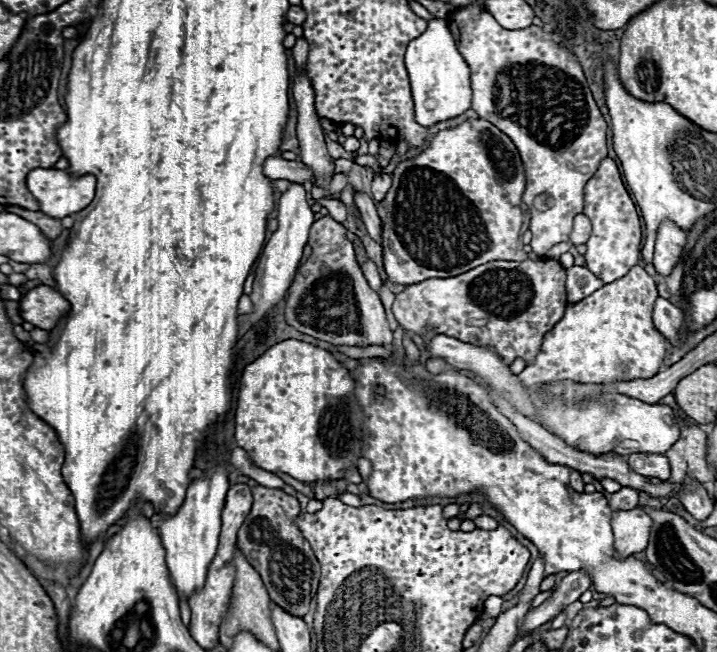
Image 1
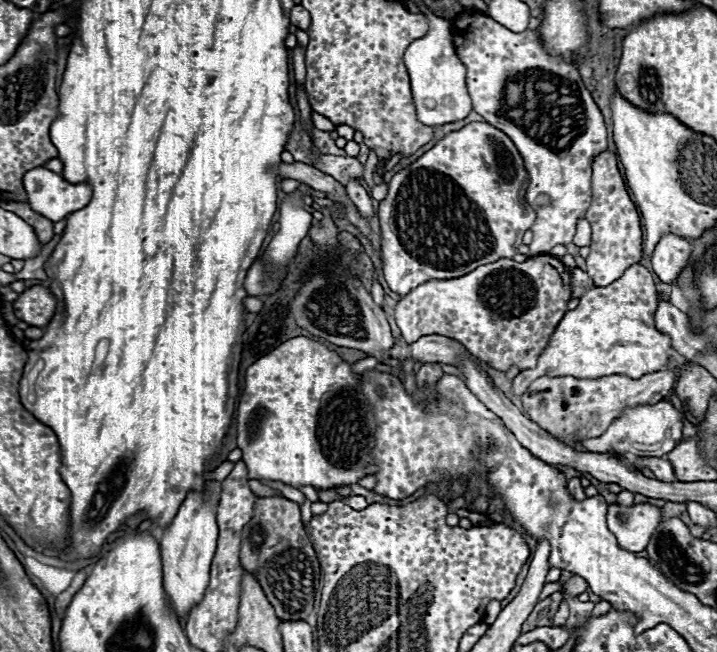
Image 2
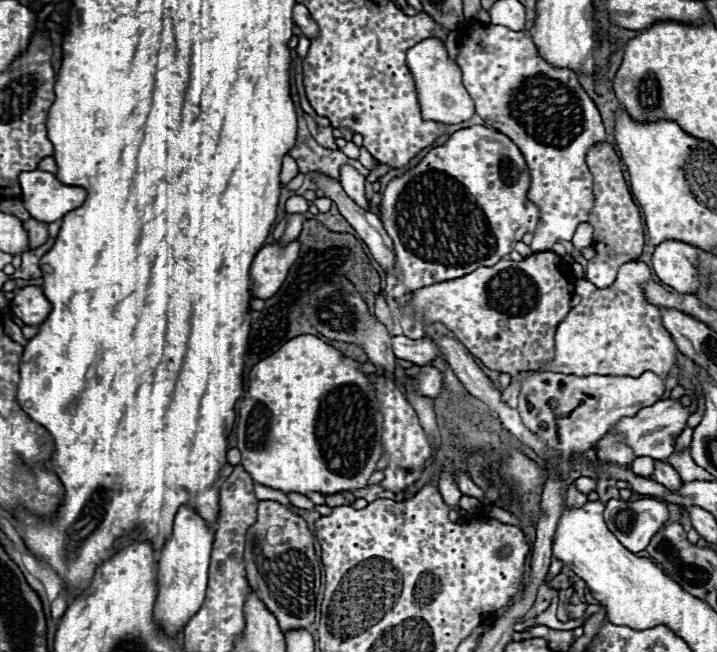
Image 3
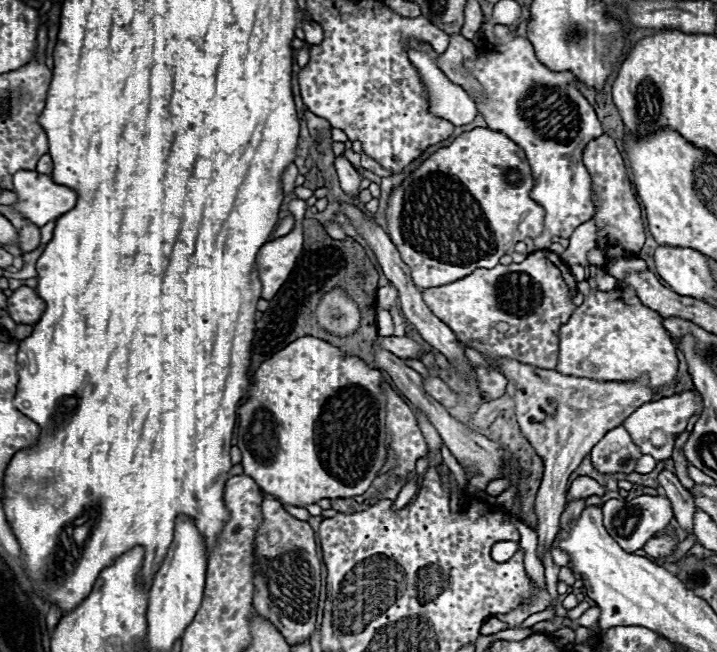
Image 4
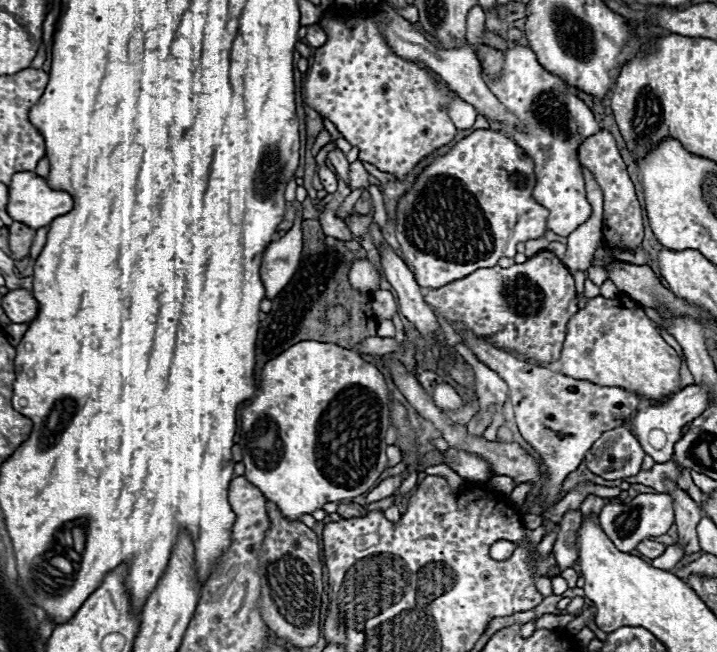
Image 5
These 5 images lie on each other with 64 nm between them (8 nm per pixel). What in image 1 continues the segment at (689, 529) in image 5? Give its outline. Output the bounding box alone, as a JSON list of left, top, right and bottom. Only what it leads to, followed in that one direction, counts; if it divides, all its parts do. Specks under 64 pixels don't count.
[628,454,670,478]

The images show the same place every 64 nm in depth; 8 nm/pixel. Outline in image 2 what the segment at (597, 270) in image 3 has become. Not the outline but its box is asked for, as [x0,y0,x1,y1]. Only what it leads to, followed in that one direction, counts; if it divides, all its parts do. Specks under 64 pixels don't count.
[586,152,642,286]

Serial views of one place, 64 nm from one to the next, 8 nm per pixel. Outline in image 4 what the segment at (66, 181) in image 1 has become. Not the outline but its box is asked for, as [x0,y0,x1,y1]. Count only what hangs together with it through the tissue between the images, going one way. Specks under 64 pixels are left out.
[14,170,78,226]

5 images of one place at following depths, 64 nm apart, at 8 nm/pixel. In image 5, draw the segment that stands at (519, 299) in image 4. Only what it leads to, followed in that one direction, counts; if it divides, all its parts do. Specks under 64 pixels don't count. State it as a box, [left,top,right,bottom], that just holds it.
[424,250,578,364]

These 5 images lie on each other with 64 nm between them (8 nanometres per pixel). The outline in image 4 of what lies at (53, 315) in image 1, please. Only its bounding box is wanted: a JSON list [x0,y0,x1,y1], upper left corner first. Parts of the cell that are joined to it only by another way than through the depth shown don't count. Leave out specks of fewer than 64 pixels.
[8,286,46,324]

